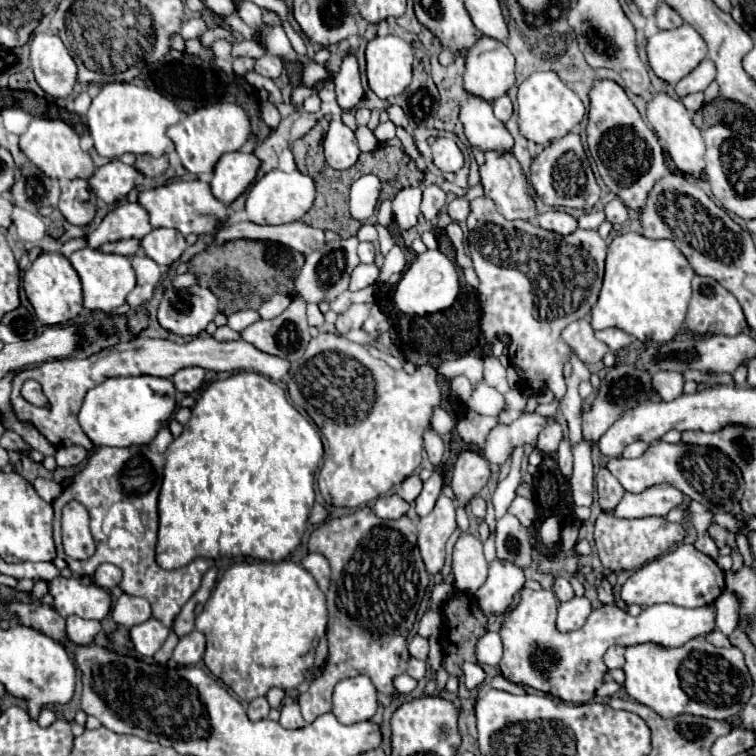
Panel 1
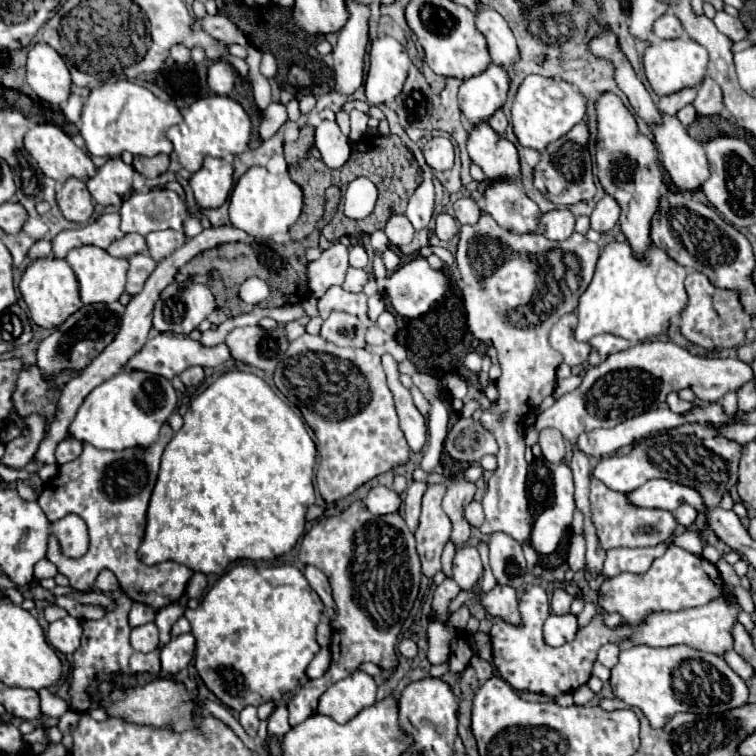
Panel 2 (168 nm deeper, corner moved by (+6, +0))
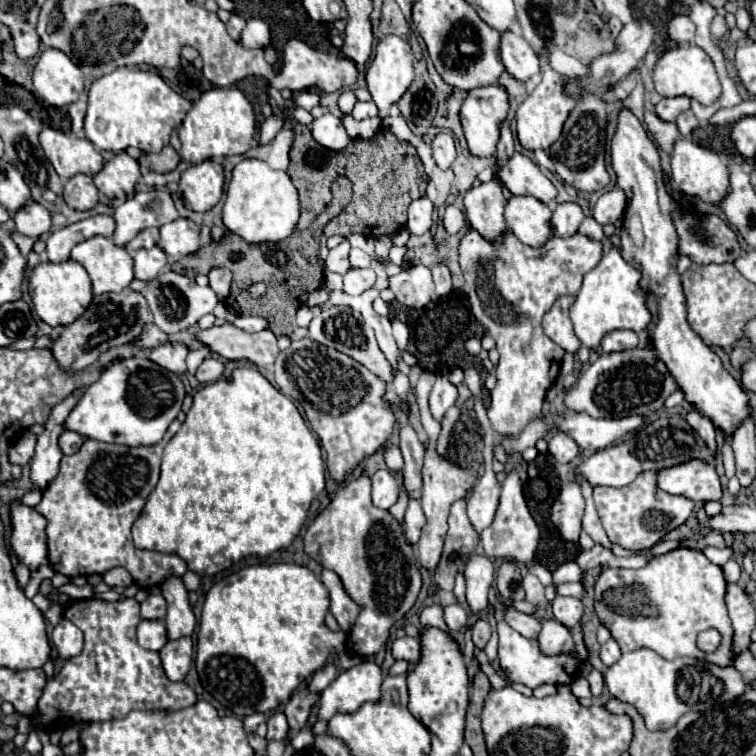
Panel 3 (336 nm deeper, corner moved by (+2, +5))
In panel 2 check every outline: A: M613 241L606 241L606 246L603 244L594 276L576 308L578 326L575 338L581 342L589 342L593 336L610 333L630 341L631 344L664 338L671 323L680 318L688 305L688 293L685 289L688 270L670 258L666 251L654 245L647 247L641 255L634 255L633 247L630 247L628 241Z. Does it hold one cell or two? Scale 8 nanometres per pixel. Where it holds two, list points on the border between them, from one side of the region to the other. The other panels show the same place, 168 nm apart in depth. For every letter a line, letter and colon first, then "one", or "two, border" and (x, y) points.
A: one

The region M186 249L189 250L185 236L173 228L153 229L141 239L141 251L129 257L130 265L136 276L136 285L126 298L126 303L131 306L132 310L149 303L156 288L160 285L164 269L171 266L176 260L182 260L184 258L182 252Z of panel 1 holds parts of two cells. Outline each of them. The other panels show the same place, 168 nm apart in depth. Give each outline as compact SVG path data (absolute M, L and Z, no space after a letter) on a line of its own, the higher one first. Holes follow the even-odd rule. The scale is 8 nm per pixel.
M173 228L153 229L141 239L141 251L163 268L182 260L186 249L189 250L185 236Z
M139 251L134 256L130 256L129 260L136 276L136 285L128 293L126 303L133 310L140 305L149 303L156 288L160 285L160 279L165 268L160 267L152 258L146 256L144 251Z

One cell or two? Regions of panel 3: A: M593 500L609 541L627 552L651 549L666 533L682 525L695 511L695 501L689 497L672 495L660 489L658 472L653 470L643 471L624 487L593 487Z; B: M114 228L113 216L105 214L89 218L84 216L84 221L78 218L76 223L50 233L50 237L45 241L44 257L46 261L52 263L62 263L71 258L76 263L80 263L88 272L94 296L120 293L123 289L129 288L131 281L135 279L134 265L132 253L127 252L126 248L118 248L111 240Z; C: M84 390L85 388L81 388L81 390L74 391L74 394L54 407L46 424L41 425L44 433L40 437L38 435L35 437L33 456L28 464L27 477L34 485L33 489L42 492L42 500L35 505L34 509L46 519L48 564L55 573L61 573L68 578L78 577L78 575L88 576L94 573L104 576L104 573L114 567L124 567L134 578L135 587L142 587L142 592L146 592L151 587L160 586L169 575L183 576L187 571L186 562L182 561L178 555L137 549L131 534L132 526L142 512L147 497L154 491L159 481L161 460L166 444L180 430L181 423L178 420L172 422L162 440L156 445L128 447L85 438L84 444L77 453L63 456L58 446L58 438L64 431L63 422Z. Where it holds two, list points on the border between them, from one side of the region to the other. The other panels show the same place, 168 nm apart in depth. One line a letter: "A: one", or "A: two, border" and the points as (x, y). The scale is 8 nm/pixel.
A: one
B: two, border (110, 238), (98, 234), (82, 240), (71, 249), (71, 257)
C: two, border (62, 455), (57, 475), (43, 492)

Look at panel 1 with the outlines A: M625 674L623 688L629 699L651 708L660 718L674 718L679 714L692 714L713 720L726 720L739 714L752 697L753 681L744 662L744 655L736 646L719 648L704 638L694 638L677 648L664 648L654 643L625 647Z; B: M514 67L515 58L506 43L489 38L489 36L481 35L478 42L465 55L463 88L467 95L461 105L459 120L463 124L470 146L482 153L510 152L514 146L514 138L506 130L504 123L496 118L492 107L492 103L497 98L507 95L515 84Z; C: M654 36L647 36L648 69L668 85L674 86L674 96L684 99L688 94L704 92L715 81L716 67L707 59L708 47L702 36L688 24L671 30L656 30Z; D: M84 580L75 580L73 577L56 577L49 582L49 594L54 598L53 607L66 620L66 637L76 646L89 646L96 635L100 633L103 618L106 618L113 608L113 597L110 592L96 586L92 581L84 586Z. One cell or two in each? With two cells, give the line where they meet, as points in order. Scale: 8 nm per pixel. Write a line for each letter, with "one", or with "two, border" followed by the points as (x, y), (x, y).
A: one
B: two, border (467, 95), (476, 95), (491, 103)
C: two, border (706, 59), (682, 77), (674, 86)
D: two, border (64, 618), (67, 615), (76, 614), (99, 621)

